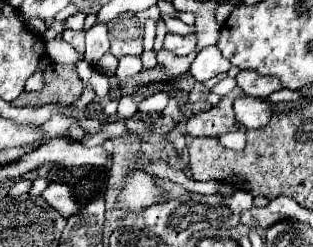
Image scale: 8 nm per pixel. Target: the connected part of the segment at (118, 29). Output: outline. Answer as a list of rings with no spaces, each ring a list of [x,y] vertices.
[[[118,17],[108,25],[110,33],[110,53],[118,59],[126,55],[142,55],[142,27],[136,17]]]

